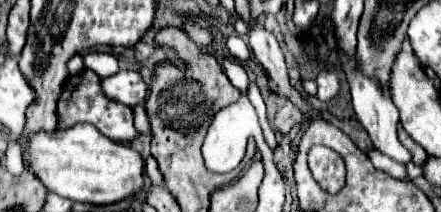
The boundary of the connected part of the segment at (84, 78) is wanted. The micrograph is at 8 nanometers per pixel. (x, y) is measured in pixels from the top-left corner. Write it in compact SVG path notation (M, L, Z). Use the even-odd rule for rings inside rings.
M84 70L78 76L70 76L64 84L64 92L58 100L58 128L70 128L80 122L94 124L104 136L110 140L120 142L132 142L140 136L140 132L134 128L132 122L132 108L124 104L116 104L114 100L108 100L104 92L100 92L100 76L96 76L92 70Z

